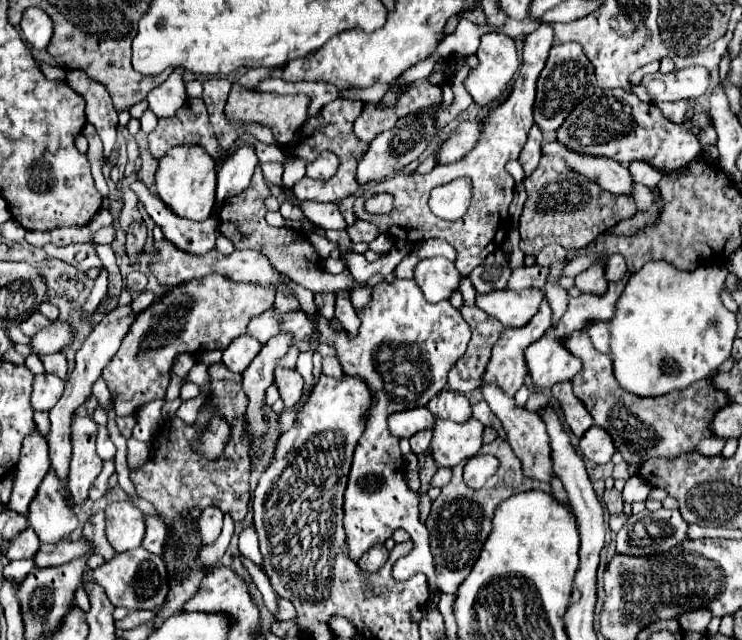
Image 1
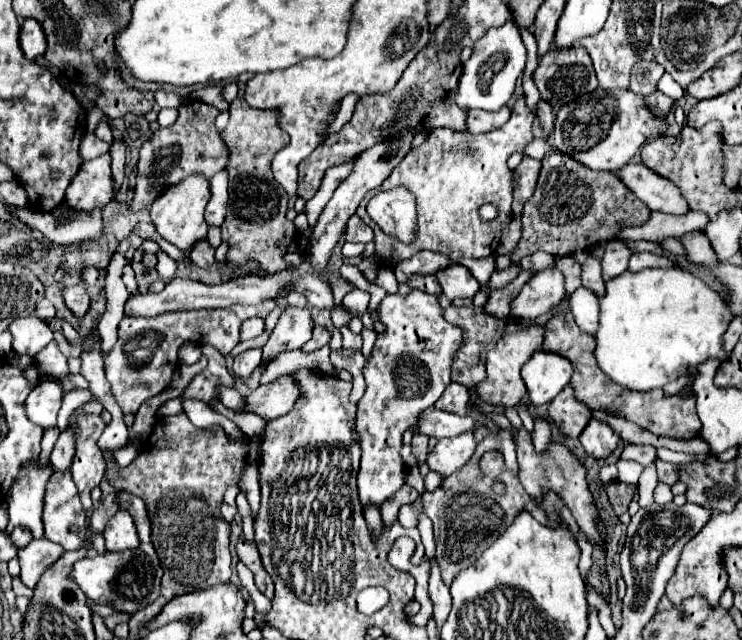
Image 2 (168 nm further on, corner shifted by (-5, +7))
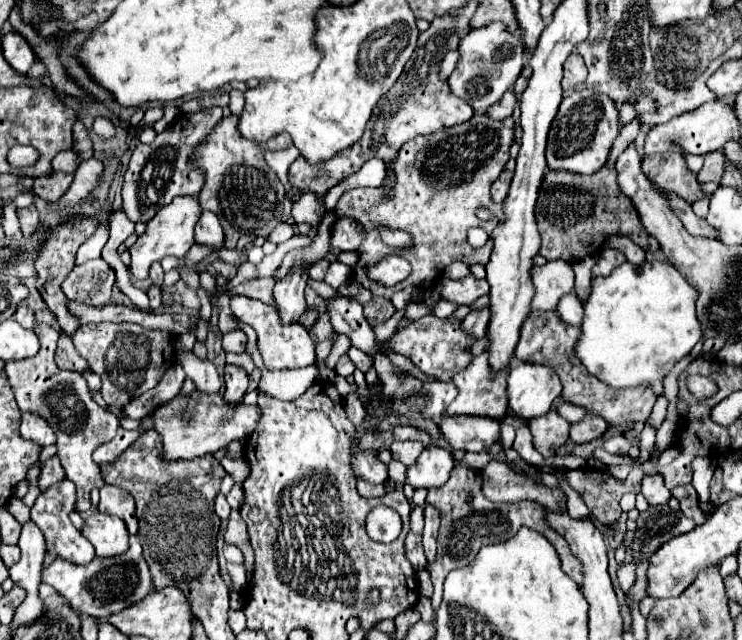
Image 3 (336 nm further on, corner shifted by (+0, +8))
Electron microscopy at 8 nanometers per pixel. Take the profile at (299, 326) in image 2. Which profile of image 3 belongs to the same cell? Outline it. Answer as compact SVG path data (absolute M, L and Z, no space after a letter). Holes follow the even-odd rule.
M291 275L289 279L275 285L273 299L277 303L277 313L281 323L285 325L297 323L299 317L305 313L307 303L303 297L303 289L305 289L307 277L309 275L305 275L305 279L301 279L301 275Z

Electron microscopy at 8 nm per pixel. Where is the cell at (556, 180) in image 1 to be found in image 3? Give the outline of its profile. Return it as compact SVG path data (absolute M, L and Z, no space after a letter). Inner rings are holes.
M603 167L593 175L547 169L539 187L535 215L541 233L539 253L549 261L563 259L569 263L577 263L577 259L597 255L611 235L625 235L645 251L659 249L659 243L653 241L641 225L633 201L619 189L615 169Z

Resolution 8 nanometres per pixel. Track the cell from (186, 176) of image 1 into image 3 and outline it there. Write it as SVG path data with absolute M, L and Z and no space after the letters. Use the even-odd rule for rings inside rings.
M183 195L183 197L175 197L169 205L165 205L163 209L159 209L155 213L153 219L147 221L147 231L143 237L139 237L135 241L135 245L129 249L131 253L131 273L137 279L145 279L149 265L153 261L161 261L165 255L175 255L175 257L183 257L191 245L195 243L193 239L193 227L197 223L201 215L201 207L197 203L195 197L191 195Z

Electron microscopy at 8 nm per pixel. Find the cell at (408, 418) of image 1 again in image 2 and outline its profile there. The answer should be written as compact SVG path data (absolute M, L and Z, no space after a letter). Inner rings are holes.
M428 408L418 416L418 428L422 434L440 440L440 438L454 438L460 436L462 432L476 430L476 420L472 416L458 416L436 408Z

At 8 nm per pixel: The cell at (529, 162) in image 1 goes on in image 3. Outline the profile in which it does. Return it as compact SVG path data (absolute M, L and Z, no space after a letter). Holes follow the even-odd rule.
M503 171L497 181L491 185L491 195L493 195L493 201L495 203L503 203L507 199L507 193L509 193L509 183L513 179L513 171Z

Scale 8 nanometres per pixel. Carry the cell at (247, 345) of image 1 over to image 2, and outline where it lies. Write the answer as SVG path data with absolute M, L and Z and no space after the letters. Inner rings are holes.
M252 348L252 350L240 352L240 354L234 358L232 374L234 374L236 378L248 378L248 376L260 366L260 360L262 360L262 350L260 350L260 348Z

